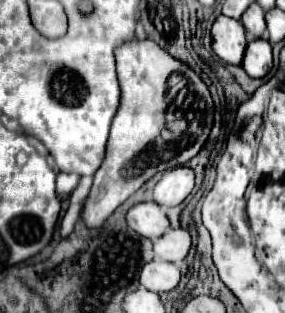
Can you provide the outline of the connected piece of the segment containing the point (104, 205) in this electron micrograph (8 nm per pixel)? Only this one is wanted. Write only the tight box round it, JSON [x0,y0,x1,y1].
[81,38,209,228]

